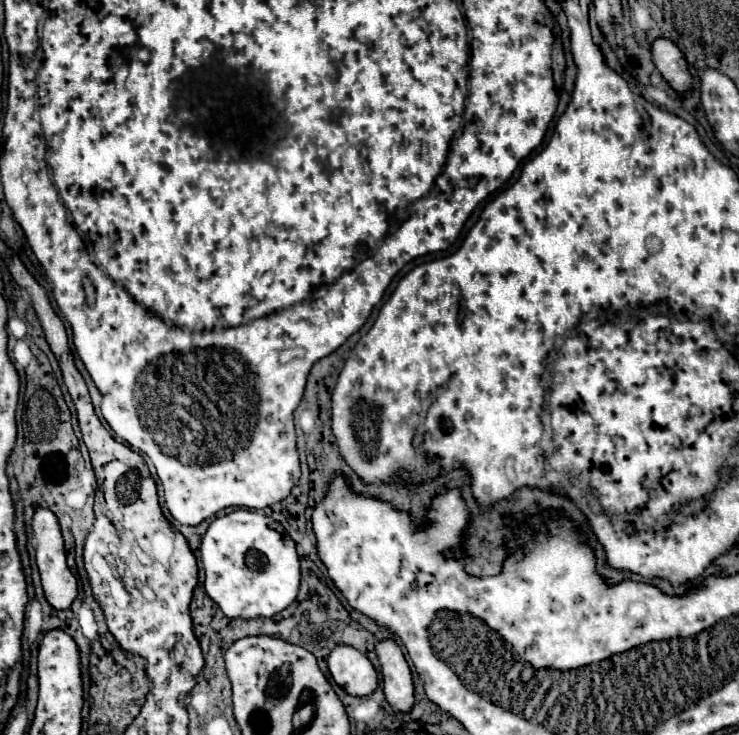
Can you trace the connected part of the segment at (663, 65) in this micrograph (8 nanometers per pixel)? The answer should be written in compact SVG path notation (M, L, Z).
M656 39L652 43L652 57L654 57L656 69L668 81L668 85L678 95L686 97L692 87L692 75L688 71L688 63L684 61L684 55L680 53L680 49L668 39Z

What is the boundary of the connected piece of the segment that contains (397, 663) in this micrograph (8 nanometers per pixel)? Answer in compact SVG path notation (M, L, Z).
M386 639L376 645L376 653L382 665L382 689L386 701L396 711L408 713L414 705L414 687L412 687L412 673L402 651L394 641Z

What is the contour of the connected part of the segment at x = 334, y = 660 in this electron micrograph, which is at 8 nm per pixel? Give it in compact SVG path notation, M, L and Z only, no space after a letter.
M338 645L328 657L328 669L336 685L340 685L348 695L368 697L378 687L374 665L354 647Z

